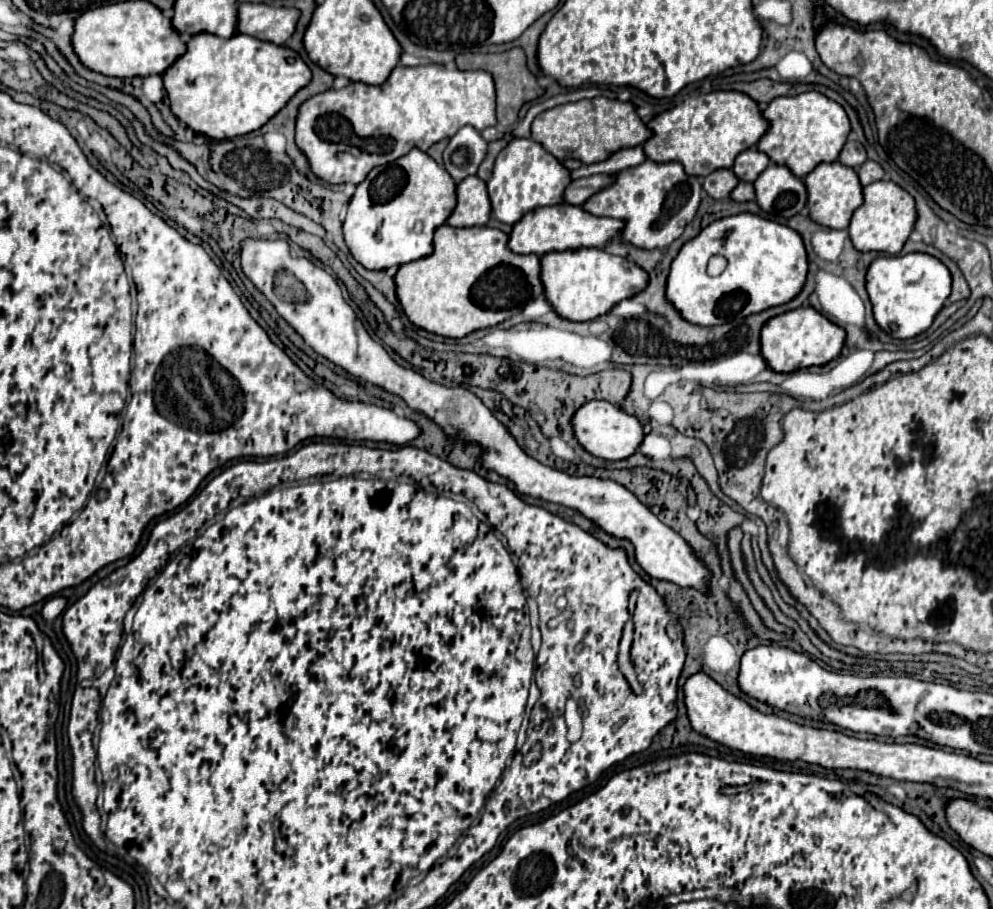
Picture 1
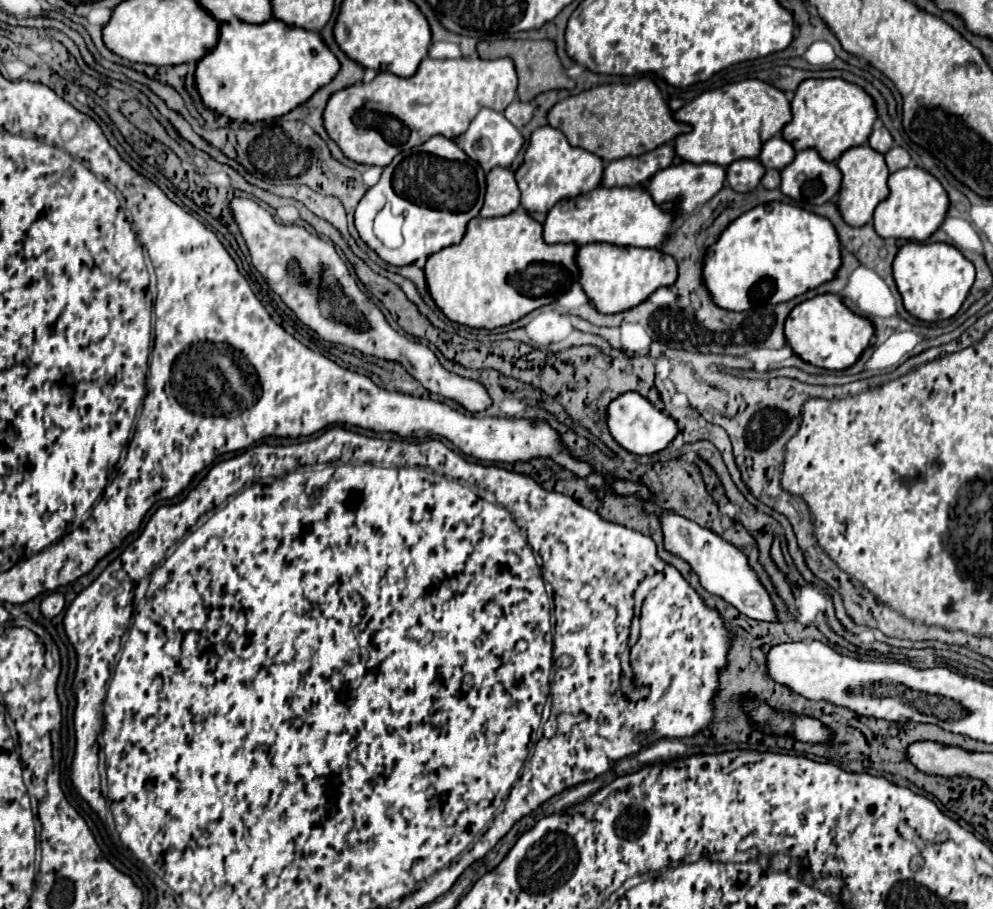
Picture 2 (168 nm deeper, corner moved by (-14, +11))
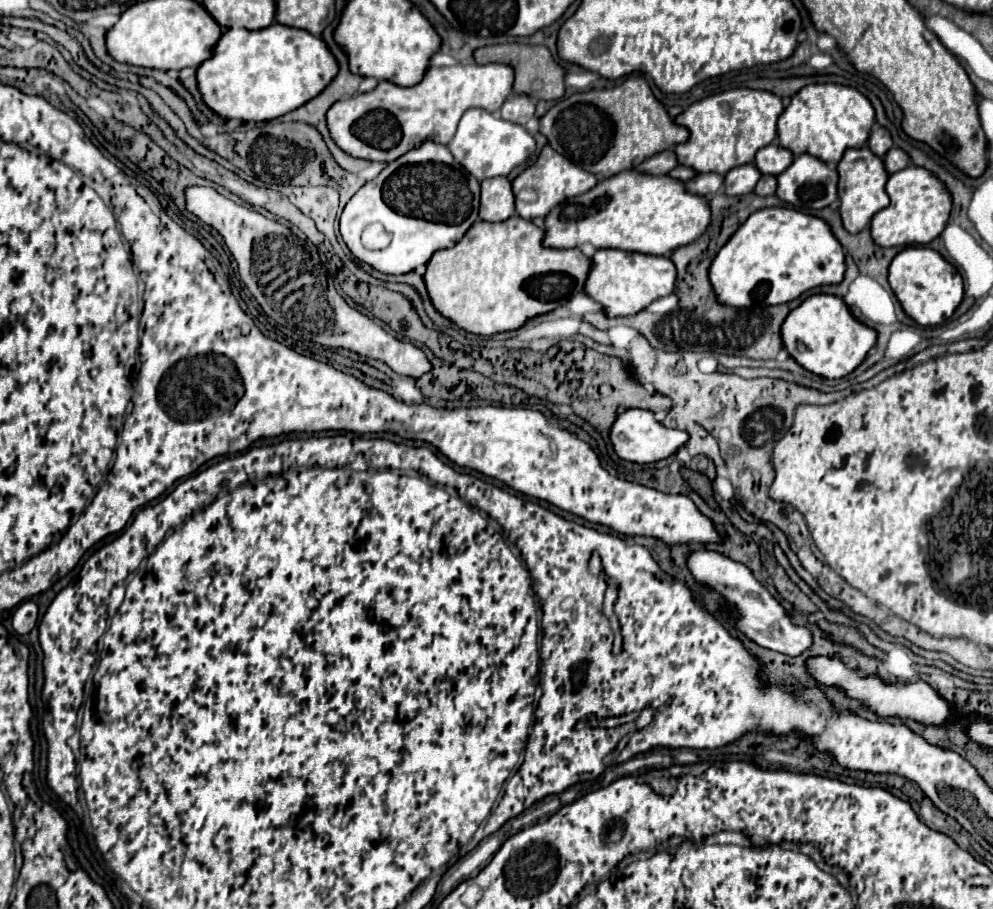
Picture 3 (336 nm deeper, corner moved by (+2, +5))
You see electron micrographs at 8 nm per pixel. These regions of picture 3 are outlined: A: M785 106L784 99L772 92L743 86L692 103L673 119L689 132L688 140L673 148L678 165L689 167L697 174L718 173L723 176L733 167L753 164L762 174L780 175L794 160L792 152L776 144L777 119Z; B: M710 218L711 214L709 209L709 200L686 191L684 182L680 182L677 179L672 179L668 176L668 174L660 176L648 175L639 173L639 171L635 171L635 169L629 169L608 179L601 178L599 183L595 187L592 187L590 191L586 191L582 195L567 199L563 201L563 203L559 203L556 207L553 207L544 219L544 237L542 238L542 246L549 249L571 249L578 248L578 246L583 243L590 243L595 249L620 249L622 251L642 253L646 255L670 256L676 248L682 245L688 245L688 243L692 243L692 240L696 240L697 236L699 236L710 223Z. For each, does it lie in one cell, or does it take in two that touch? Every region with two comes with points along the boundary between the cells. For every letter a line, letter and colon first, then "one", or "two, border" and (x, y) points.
A: two, border (775, 143), (762, 146), (754, 154), (753, 163)
B: one

